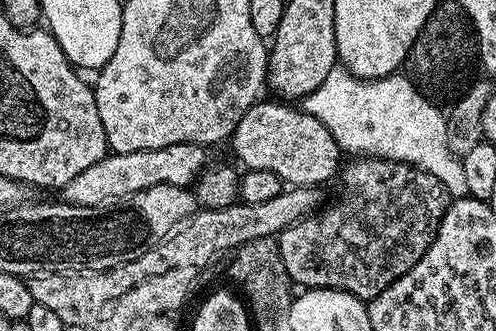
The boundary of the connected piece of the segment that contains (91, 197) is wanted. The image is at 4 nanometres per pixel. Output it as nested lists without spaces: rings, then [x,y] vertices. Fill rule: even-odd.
[[[175,143],[171,147],[159,147],[147,151],[131,151],[130,153],[110,152],[99,163],[87,167],[83,175],[71,179],[64,189],[60,190],[60,200],[66,205],[79,207],[107,207],[135,195],[139,191],[147,191],[147,187],[160,185],[192,186],[197,176],[210,164],[206,146],[189,143]]]

